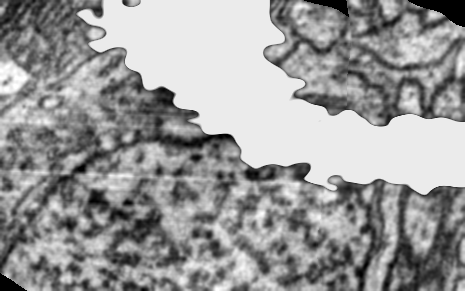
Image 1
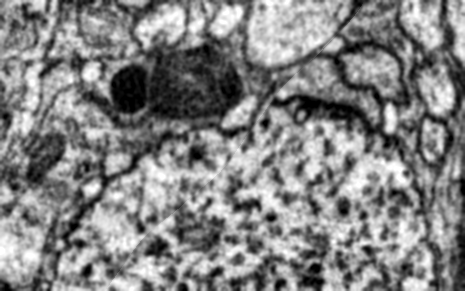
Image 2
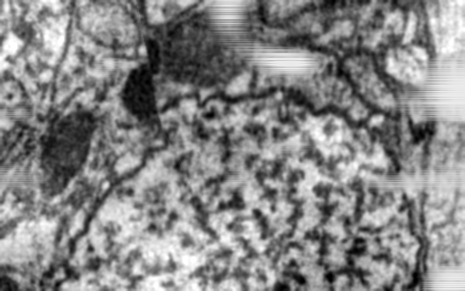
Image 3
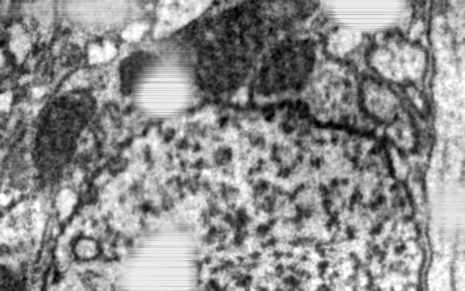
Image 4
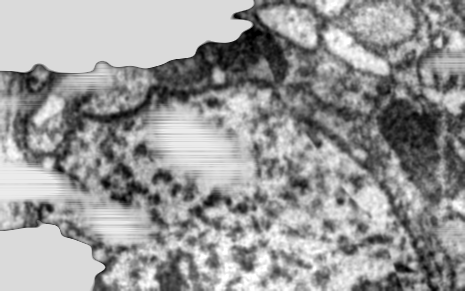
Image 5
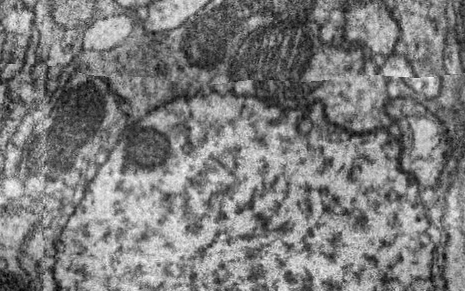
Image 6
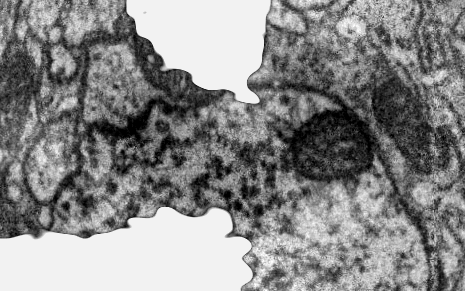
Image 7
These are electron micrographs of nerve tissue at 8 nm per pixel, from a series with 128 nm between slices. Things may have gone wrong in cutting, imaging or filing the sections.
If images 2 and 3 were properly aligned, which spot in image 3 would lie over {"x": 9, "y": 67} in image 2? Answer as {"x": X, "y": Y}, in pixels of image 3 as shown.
{"x": 25, "y": 69}

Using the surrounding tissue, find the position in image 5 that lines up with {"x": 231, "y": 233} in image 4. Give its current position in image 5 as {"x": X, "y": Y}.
{"x": 225, "y": 219}

